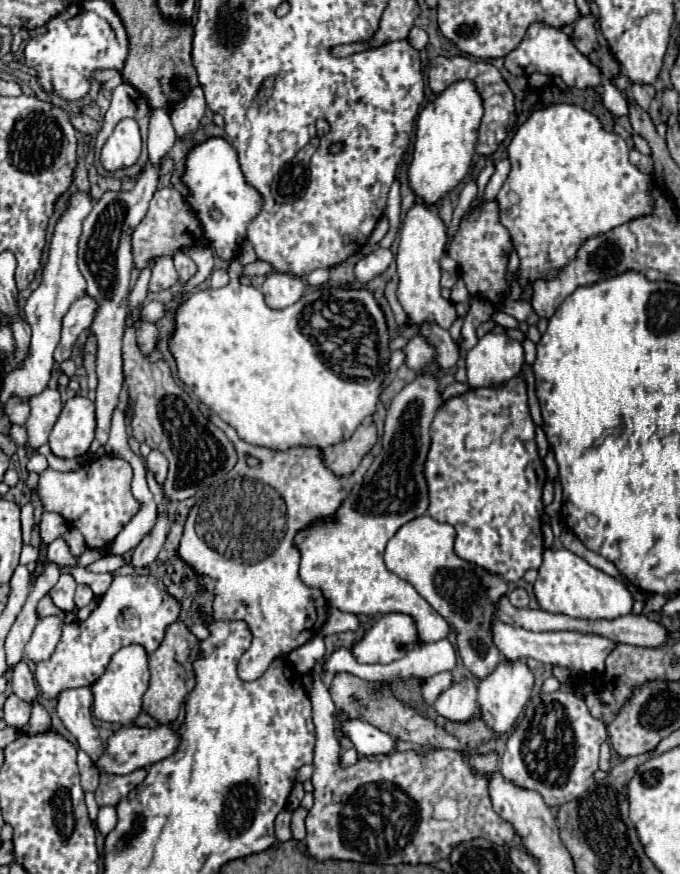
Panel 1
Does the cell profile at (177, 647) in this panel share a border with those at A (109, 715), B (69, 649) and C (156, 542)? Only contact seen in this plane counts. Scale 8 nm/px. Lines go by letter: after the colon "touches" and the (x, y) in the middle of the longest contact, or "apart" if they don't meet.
A: touches (148, 682)
B: touches (163, 636)
C: apart

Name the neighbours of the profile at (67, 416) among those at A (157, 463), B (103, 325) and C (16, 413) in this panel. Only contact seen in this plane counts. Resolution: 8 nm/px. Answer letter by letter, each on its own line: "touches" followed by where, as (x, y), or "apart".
A: apart
B: touches (95, 426)
C: apart

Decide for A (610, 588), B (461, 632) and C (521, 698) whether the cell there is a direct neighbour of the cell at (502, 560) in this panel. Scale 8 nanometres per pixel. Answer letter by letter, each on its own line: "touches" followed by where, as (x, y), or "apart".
A: touches (542, 559)
B: touches (463, 558)
C: apart

